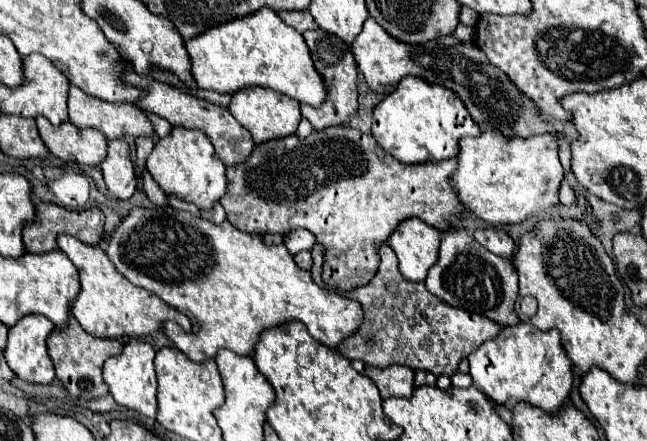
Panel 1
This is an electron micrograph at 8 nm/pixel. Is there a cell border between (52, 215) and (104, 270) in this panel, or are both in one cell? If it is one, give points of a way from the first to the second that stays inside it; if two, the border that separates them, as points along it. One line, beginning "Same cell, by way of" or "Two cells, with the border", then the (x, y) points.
Two cells, with the border (59, 250), (57, 238), (60, 235), (73, 236), (73, 238), (77, 238), (77, 240), (80, 240), (81, 242), (88, 244), (89, 246), (101, 246)

